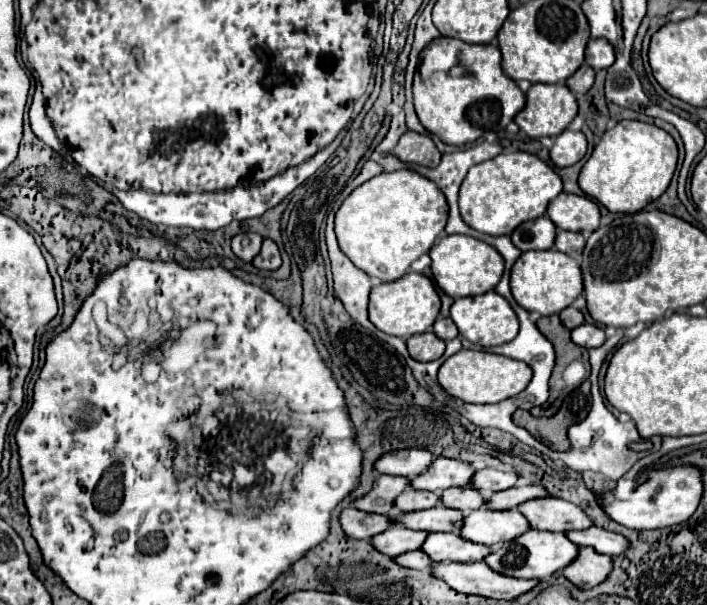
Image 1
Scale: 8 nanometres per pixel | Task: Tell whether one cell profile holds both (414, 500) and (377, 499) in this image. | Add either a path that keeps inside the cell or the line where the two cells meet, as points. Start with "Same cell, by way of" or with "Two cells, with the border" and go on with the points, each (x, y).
Two cells, with the border (394, 511), (396, 498), (402, 492), (409, 492), (410, 490), (415, 489)

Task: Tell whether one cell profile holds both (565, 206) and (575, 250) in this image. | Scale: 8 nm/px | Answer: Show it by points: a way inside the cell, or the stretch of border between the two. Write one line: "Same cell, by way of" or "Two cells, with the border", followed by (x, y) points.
Two cells, with the border (557, 229), (570, 232), (579, 232), (582, 235)

